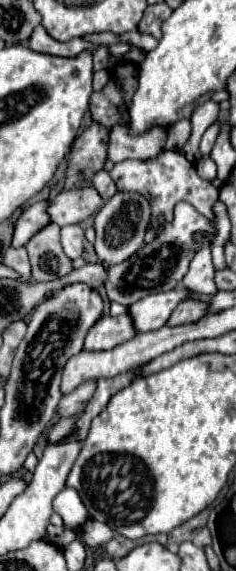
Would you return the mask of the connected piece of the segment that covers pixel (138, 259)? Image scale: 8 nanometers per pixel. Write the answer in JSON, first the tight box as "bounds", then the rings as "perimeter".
{"bounds":[104,201,218,307],"perimeter":[[[184,201],[176,203],[174,219],[168,221],[150,243],[142,245],[124,263],[108,267],[108,277],[104,283],[108,299],[124,307],[130,307],[152,293],[162,293],[178,287],[182,283],[182,277],[188,273],[188,265],[190,265],[190,235],[196,235],[196,233],[216,235],[218,231],[216,231],[216,225],[204,215],[200,215],[190,203],[184,203]]]}

